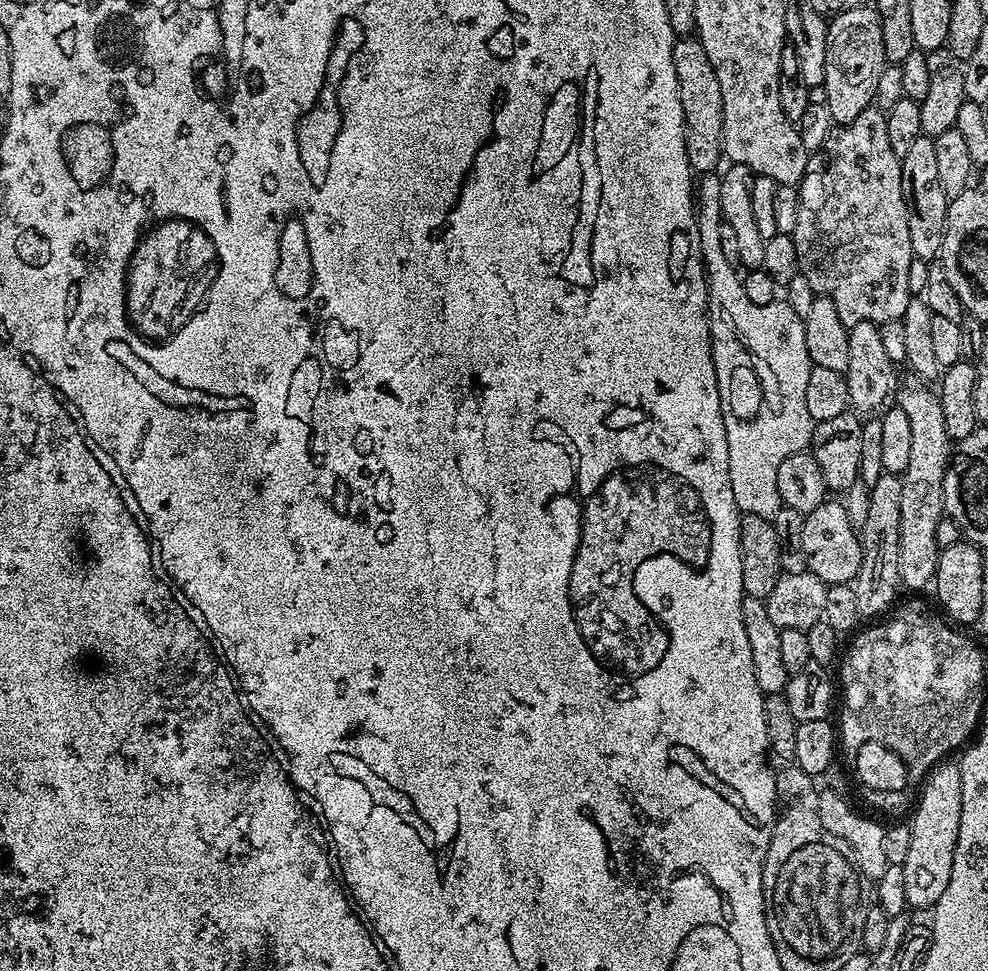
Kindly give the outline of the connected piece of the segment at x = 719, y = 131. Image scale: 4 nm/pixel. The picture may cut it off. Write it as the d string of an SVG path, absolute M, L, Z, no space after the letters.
M698 38L677 39L672 49L674 74L678 74L678 94L682 94L686 158L693 173L712 174L721 167L720 160L724 156L722 86L718 86L718 74L714 74L714 66L710 66L710 57L706 50L702 50L702 42Z

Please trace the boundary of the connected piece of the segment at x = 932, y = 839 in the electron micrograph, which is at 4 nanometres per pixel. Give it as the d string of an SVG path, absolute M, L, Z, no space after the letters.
M941 762L928 773L923 781L924 789L920 792L914 804L914 811L910 816L912 829L910 830L910 850L906 854L906 862L902 865L906 878L906 898L908 908L935 909L938 898L946 891L950 882L950 870L954 870L954 850L958 842L958 826L962 822L962 774L959 763Z

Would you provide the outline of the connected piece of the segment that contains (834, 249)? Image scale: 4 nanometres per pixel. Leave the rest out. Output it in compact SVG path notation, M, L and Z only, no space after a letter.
M873 106L862 110L854 122L833 127L833 132L820 144L820 149L813 151L808 157L808 165L804 176L799 182L800 205L798 206L798 226L790 233L794 242L794 250L798 254L799 275L810 282L817 296L830 298L838 309L838 318L848 329L860 322L870 322L876 325L885 324L891 320L903 320L906 314L904 306L904 211L909 209L904 191L902 190L902 170L900 169L900 157L894 154L890 146L890 138L886 135L886 115L881 109Z

